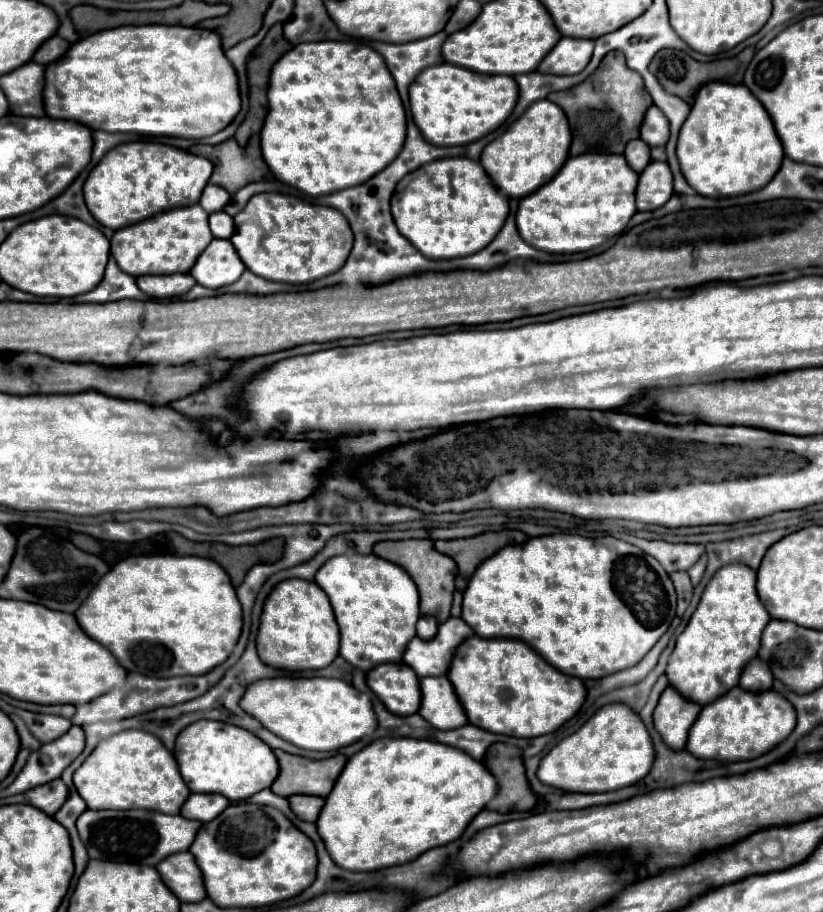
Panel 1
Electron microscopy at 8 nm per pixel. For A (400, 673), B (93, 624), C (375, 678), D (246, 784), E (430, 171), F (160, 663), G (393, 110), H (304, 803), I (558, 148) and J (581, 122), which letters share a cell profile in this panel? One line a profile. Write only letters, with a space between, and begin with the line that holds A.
A C
B F
D
E
G
H
I
J

